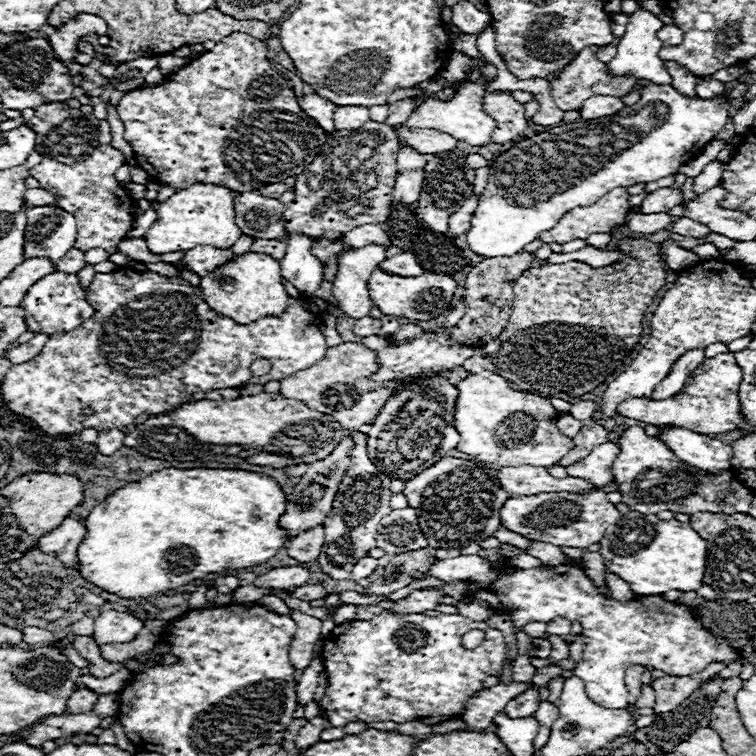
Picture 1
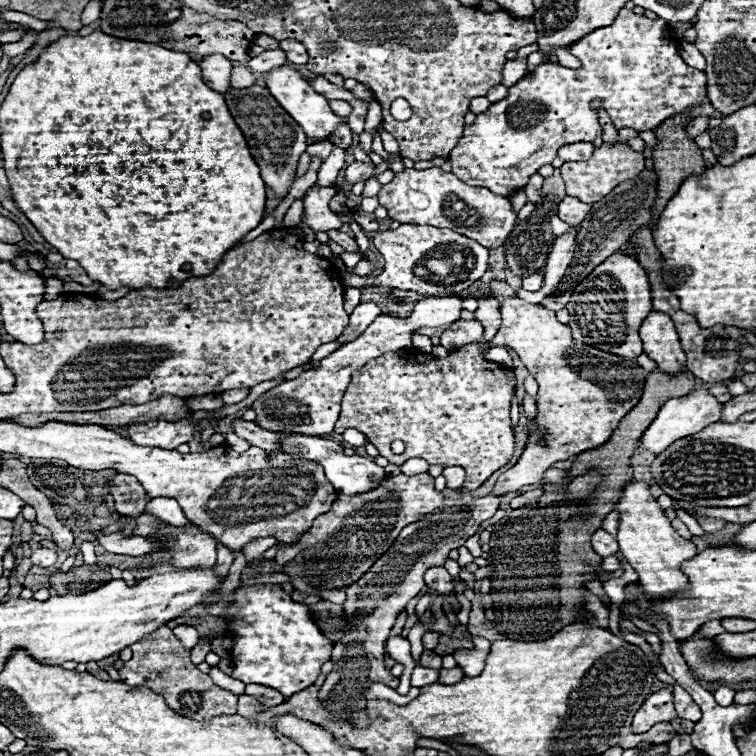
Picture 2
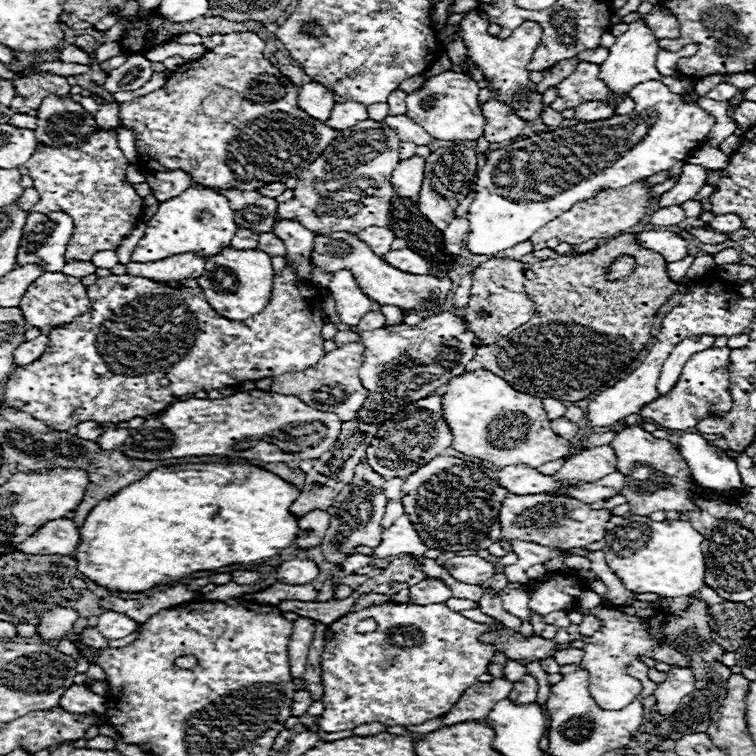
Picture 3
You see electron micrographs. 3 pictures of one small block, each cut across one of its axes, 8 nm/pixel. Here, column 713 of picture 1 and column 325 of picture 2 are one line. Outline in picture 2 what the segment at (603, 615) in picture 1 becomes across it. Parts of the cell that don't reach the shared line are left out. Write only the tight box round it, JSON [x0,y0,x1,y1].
[220,584,334,698]

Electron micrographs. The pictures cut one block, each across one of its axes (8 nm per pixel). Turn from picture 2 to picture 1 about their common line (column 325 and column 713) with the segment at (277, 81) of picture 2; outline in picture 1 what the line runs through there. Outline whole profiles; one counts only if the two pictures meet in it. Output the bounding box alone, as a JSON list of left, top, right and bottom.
[466,82,748,258]

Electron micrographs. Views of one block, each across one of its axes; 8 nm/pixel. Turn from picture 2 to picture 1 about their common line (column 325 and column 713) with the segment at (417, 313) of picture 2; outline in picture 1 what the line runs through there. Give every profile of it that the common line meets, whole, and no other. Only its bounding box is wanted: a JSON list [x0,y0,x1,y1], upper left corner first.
[618,352,744,434]

